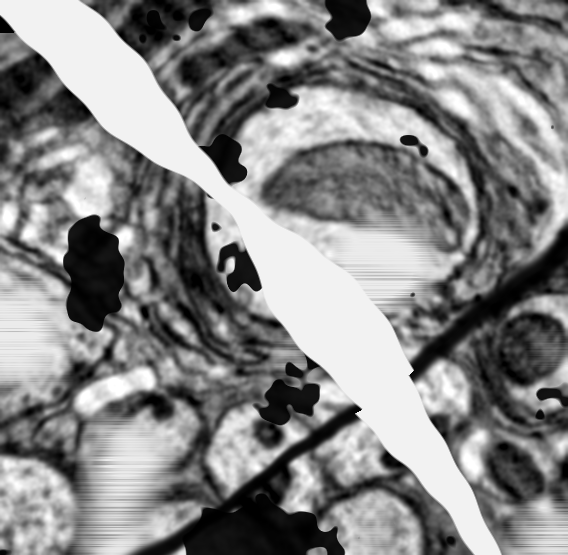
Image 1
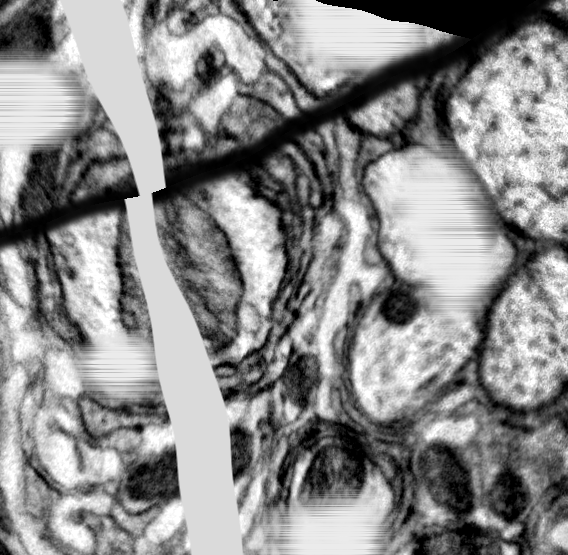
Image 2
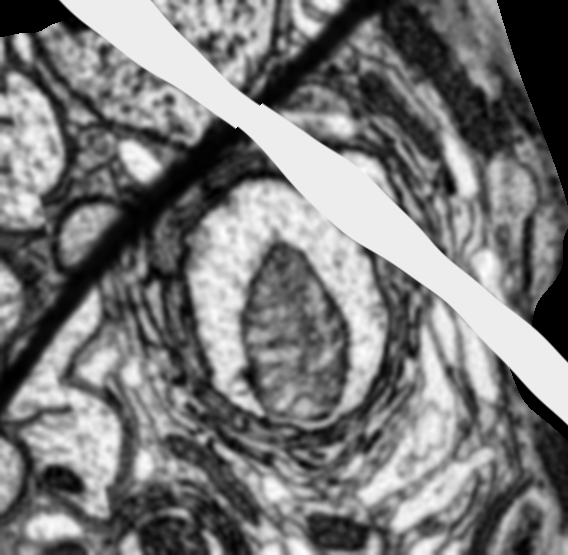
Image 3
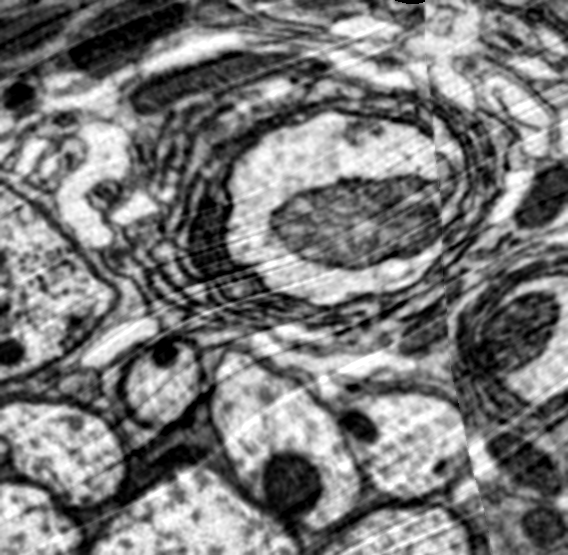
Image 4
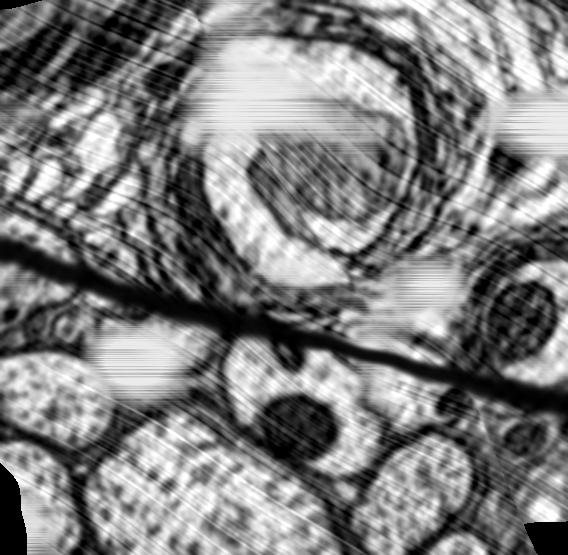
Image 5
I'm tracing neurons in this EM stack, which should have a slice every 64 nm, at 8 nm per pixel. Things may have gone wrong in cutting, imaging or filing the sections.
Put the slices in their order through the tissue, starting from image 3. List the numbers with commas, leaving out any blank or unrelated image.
3, 5, 1, 4, 2

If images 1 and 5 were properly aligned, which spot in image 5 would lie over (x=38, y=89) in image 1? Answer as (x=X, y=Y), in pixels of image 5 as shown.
(x=43, y=63)

